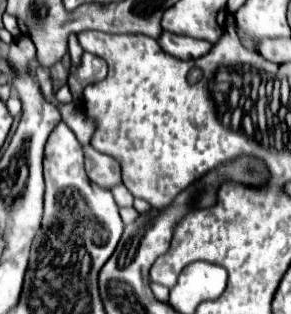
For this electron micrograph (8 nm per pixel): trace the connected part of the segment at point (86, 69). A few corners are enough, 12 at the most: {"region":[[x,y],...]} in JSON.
{"region":[[83,52],[79,66],[69,68],[67,86],[81,106],[83,88],[103,80],[106,62]]}

